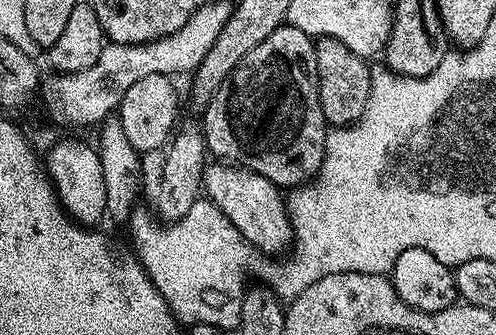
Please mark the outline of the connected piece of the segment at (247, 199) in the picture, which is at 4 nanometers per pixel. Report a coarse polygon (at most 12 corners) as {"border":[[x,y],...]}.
{"border":[[228,162],[203,192],[258,252],[292,249],[282,189]]}

